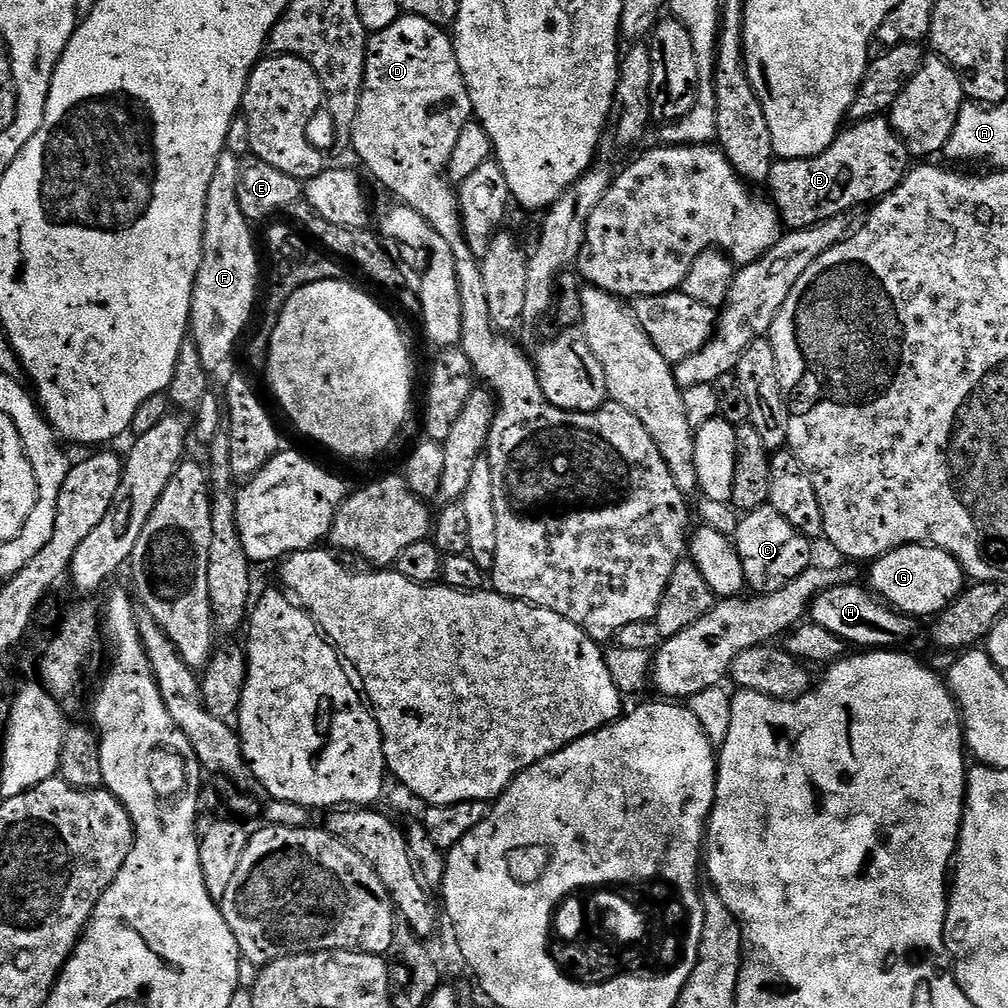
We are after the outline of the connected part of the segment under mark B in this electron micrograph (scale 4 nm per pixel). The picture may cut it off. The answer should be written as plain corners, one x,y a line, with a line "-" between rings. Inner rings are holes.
872,116
869,120
857,120
849,123
847,127
836,135
834,142
828,147
828,149
826,149
826,151
824,151
824,153
822,153
821,156
798,158
797,160
773,159
772,169
770,170
770,174
766,181
766,188
769,188
769,190
772,191
772,193
770,193
770,199
772,203
776,205
776,211
780,213
780,219
785,229
795,230
797,228
809,228
818,222
829,220
831,216
851,213
851,208
856,208
859,204
865,204
865,206
868,206
877,200
881,200
883,196
888,196
900,183
903,182
904,177
908,175
910,171
910,163
908,164
908,160
910,161
908,148
902,142
902,138
899,134
893,130
891,119
885,118
884,116

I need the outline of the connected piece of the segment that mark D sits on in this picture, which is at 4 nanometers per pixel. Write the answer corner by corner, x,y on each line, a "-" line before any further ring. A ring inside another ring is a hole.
401,14
396,21
380,32
373,32
368,38
368,53
366,54
366,70
364,71
364,89
358,106
356,121
352,127
351,151
372,171
372,176
384,188
389,188
397,196
401,205
412,208
450,246
454,254
454,262
458,270
458,295
462,298
462,338
459,347
464,349
466,358
470,358
472,371
490,389
495,402
496,413
488,431
488,447
486,455
490,462
490,470
494,474
494,515
498,517
498,547
494,549
494,566
490,569
491,587
500,596
508,596
511,600
525,600
527,604
537,604
540,608
554,610
554,614
562,614
574,626
578,626
588,637
597,642
608,642
613,639
615,632
630,622
655,620
656,611
660,605
662,594
666,594
666,582
670,582
670,574
674,574
674,566
686,556
686,541
690,536
688,528
688,504
685,493
678,490
674,482
674,474
670,474
670,466
662,458
650,430
638,422
638,418
630,410
615,402
605,403
596,412
567,412
554,406
542,394
542,386
536,377
536,365
533,357
528,356
507,335
502,334
491,321
489,304
486,303
485,283
482,282
482,270
477,253
473,252
467,240
464,239
464,227
460,221
460,204
456,200
457,189
450,183
446,173
452,151
456,148
458,138
462,134
462,126
466,126
473,119
470,94
466,90
466,82
462,78
462,70
458,66
456,51
452,45
451,35
441,25
426,22
426,18
418,18

